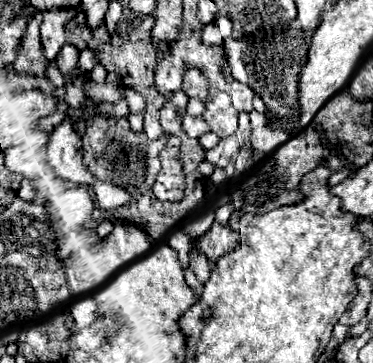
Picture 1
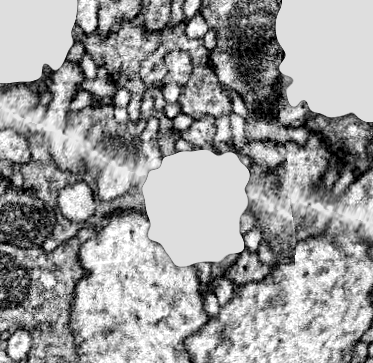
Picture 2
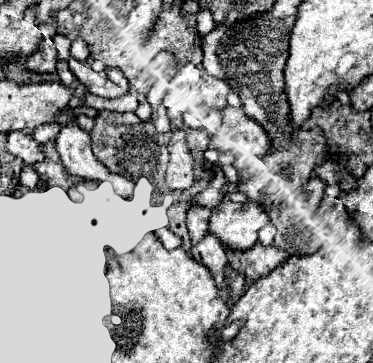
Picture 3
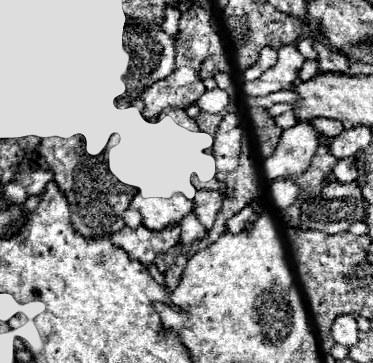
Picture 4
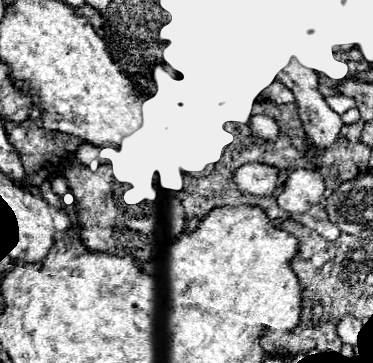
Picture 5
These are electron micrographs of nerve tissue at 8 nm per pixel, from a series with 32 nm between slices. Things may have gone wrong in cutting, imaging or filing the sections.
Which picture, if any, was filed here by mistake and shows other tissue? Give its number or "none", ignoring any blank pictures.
none

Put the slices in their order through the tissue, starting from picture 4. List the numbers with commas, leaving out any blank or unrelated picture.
4, 3, 1, 2, 5

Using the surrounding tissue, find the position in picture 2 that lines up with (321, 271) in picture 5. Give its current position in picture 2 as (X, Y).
(52, 284)

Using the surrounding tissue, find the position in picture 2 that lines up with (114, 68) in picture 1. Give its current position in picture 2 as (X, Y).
(104, 64)

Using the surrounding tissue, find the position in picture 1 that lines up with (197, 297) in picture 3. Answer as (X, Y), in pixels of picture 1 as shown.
(170, 282)

